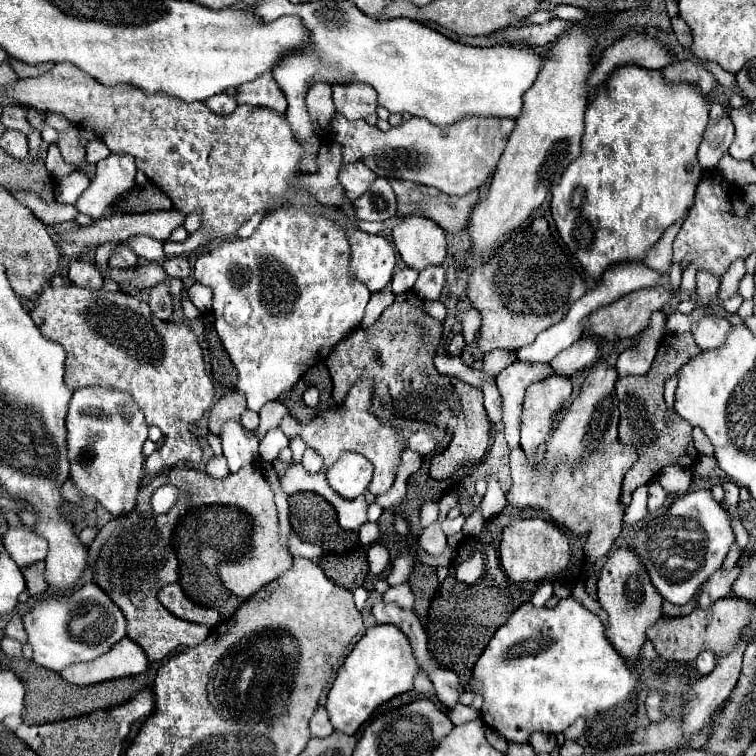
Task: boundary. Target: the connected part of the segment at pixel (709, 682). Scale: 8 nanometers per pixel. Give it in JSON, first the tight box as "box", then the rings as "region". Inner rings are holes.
{"box":[683,641,747,737],"region":[[[741,641],[735,651],[727,657],[717,657],[717,667],[707,677],[701,677],[687,699],[687,709],[683,717],[683,731],[685,737],[697,733],[711,717],[711,713],[723,705],[737,685],[737,677],[741,671],[741,657],[747,643]]]}

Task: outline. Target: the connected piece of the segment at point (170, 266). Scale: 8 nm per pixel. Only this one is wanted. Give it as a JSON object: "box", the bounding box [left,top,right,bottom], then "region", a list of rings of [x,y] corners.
{"box":[163,257,191,279],"region":[[[171,257],[163,263],[163,269],[171,275],[171,277],[179,277],[179,279],[185,279],[189,277],[191,273],[191,267],[189,267],[189,261],[185,257]]]}

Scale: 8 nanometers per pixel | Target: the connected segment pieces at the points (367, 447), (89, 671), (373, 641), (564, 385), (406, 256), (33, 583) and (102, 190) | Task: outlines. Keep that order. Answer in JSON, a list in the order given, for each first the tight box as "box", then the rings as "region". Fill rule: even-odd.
[{"box":[279,379,405,495],"region":[[[359,379],[351,387],[351,391],[347,393],[345,401],[341,405],[337,405],[335,409],[323,411],[321,415],[317,415],[307,425],[301,425],[291,415],[287,415],[281,421],[279,427],[289,439],[301,437],[305,441],[307,449],[313,449],[313,451],[317,451],[323,457],[325,467],[331,467],[337,461],[337,457],[341,453],[345,453],[345,451],[353,451],[353,453],[359,453],[359,455],[367,457],[373,463],[373,467],[375,467],[375,475],[373,475],[373,483],[369,483],[369,491],[373,495],[381,495],[381,493],[387,493],[391,489],[393,481],[395,481],[395,473],[397,473],[397,469],[401,465],[401,455],[405,451],[405,439],[401,437],[401,433],[395,427],[383,425],[369,411],[371,399],[373,399],[371,383],[367,383],[365,379]]]},{"box":[59,639,147,685],"region":[[[121,639],[109,653],[101,657],[63,669],[59,675],[73,685],[95,685],[111,679],[139,675],[147,669],[147,657],[143,649],[131,639]]]},{"box":[325,625,417,735],"region":[[[375,625],[355,643],[345,663],[339,667],[331,691],[327,693],[325,709],[335,731],[355,735],[371,713],[391,697],[413,689],[417,663],[407,637],[395,625]]]},{"box":[521,375,571,457],"region":[[[549,375],[537,383],[531,383],[523,401],[523,423],[521,423],[521,449],[533,457],[541,445],[547,443],[553,415],[571,397],[571,381],[565,375]]]},{"box":[393,217,445,271],"region":[[[403,217],[393,229],[393,243],[401,259],[417,271],[429,265],[441,265],[445,259],[445,233],[427,217]]]},{"box":[21,561,47,597],"region":[[[39,561],[35,565],[29,565],[25,569],[21,569],[23,577],[25,577],[25,583],[27,583],[27,593],[33,597],[33,595],[41,595],[47,591],[47,583],[43,579],[43,571],[45,571],[45,563]]]},{"box":[75,153,137,219],"region":[[[111,153],[107,159],[97,163],[97,173],[89,189],[85,189],[75,203],[77,211],[87,213],[93,219],[101,219],[119,195],[133,189],[135,173],[137,167],[133,155]]]}]

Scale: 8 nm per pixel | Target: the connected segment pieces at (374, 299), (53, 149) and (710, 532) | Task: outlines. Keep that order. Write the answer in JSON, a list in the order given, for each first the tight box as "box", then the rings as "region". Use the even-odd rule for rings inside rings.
[{"box":[361,291,395,329],"region":[[[391,291],[373,293],[373,295],[371,295],[371,301],[369,301],[367,309],[365,309],[365,317],[363,317],[363,321],[361,321],[361,329],[367,329],[367,325],[373,325],[373,323],[381,317],[383,309],[393,303],[393,299],[395,299],[395,295],[393,295]]]},{"box":[47,145,75,179],"region":[[[51,145],[51,147],[49,147],[49,153],[47,153],[47,171],[49,171],[55,179],[61,179],[61,177],[71,175],[75,169],[73,169],[73,165],[69,165],[69,163],[63,161],[57,145]]]},{"box":[627,489,735,605],"region":[[[699,489],[677,497],[667,513],[651,519],[647,527],[641,527],[629,539],[627,547],[637,553],[661,597],[673,605],[685,605],[711,577],[711,573],[721,567],[733,541],[735,535],[731,529],[729,513],[725,507],[713,501],[711,491]],[[669,557],[675,557],[675,565],[665,565]]]}]

